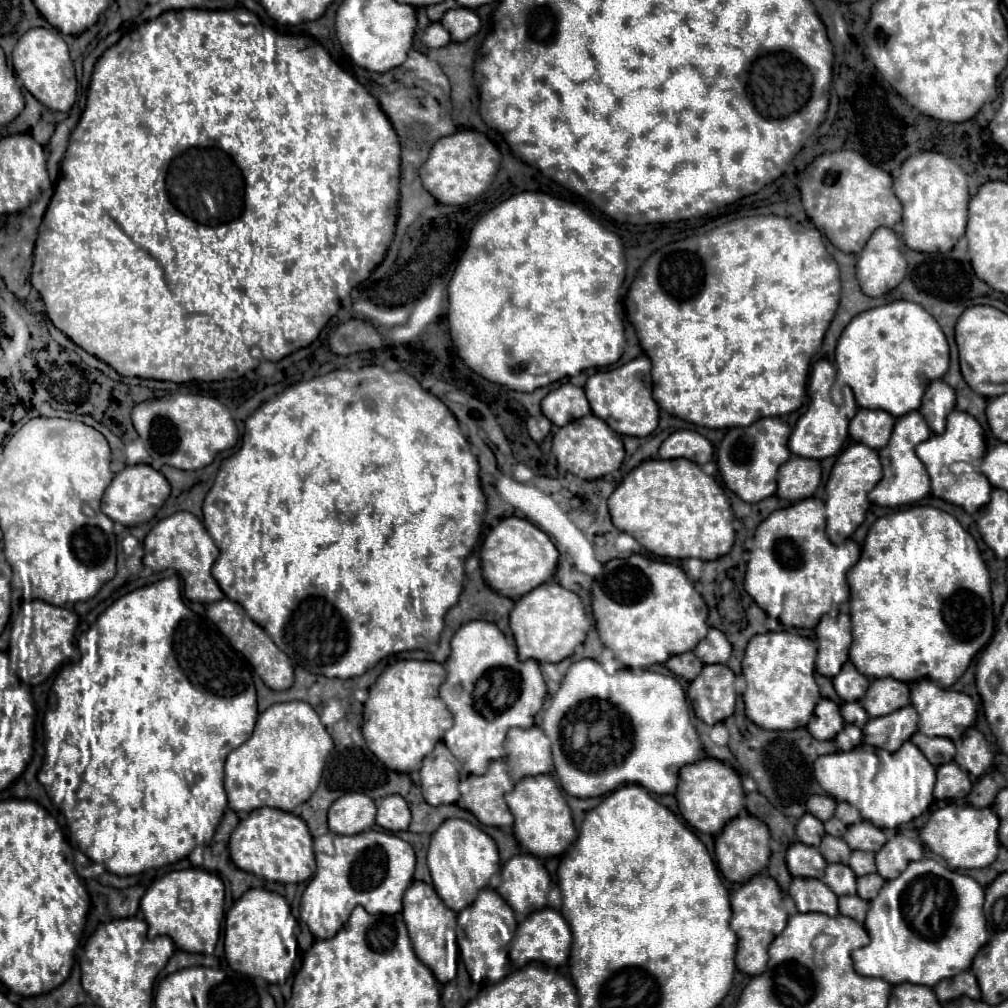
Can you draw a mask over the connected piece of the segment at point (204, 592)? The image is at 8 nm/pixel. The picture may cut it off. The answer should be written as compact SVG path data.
M179 511L167 519L161 519L147 533L143 545L145 545L143 565L151 567L153 571L163 571L167 567L173 567L183 581L183 591L189 601L197 601L197 603L207 605L207 603L223 599L223 593L211 575L211 567L213 567L215 559L219 557L219 549L213 543L207 529L203 527L203 523L193 513Z

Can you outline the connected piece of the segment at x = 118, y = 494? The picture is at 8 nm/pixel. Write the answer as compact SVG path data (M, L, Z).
M131 465L131 467L125 467L123 471L119 471L113 477L111 485L107 487L107 491L103 495L101 511L111 521L117 521L125 527L141 525L141 523L147 523L159 511L159 507L165 503L169 493L171 493L171 487L159 471L155 471L149 465Z

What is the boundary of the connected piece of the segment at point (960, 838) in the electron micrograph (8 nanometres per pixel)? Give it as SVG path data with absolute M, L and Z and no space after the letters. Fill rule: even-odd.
M949 803L929 815L929 821L919 831L919 839L935 853L941 855L953 869L983 869L997 859L999 817L993 809L975 809L971 805Z

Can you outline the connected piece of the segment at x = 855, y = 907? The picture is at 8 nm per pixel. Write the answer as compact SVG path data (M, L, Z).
M857 895L839 897L839 913L845 915L845 917L851 917L851 919L863 923L865 921L865 915L867 915L867 909L869 909L869 903L863 901Z

